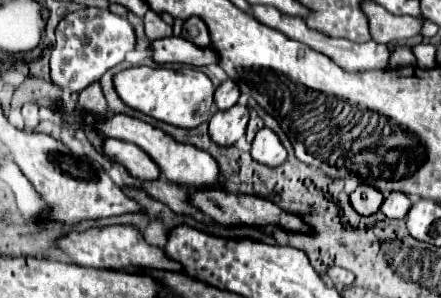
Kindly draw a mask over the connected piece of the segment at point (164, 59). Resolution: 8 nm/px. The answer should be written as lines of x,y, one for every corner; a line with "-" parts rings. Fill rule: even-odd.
166,37
166,39
152,41
150,49
152,49
152,59
158,65
184,63
184,65
202,67
202,65
218,63
218,55
212,47
200,49
184,37

